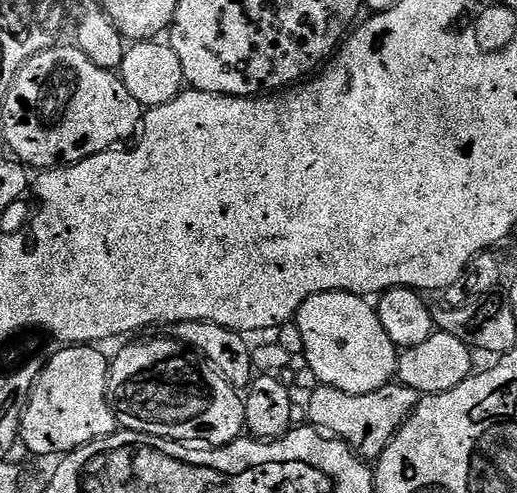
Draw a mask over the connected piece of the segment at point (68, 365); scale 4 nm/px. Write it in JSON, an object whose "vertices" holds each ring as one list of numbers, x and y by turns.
{"vertices":[[70,345,57,348,57,353,47,362,43,362,36,386,28,397,28,407,20,421,19,440,36,457,48,457,52,449,59,455,67,455,103,437,109,437,118,429,117,419,109,404,108,374,110,361,104,358,103,348,96,345]]}

